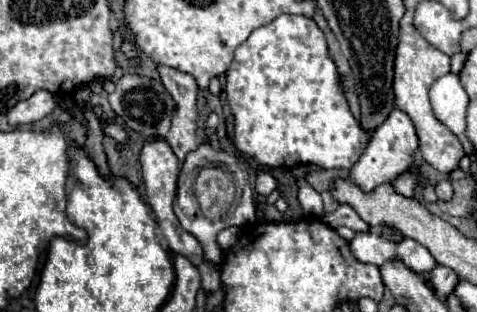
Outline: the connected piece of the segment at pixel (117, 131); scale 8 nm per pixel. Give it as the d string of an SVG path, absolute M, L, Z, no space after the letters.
M112 122L112 124L108 124L108 126L104 126L104 132L106 134L110 134L114 140L118 140L120 144L124 144L124 142L128 142L128 136L126 136L126 130L118 124L118 122Z

